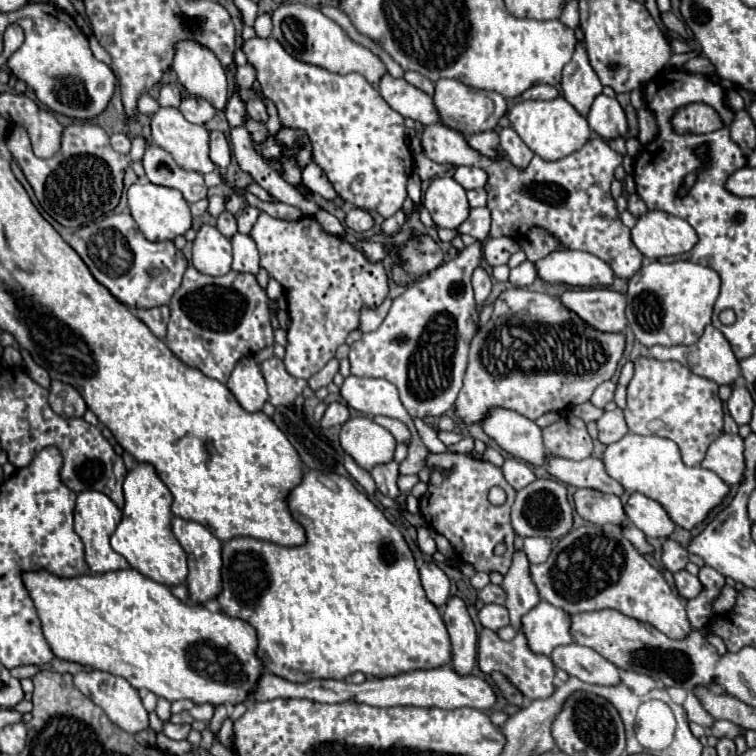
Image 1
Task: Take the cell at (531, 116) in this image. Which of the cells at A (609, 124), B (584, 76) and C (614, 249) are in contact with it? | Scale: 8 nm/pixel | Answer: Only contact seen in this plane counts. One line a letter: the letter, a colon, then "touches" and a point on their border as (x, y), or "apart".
A: touches (589, 125)
B: touches (571, 105)
C: touches (564, 156)

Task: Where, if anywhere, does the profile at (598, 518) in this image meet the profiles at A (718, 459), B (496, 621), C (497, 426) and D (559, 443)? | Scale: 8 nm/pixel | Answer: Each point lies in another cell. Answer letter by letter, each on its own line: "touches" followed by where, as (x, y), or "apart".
A: apart
B: apart
C: apart
D: apart

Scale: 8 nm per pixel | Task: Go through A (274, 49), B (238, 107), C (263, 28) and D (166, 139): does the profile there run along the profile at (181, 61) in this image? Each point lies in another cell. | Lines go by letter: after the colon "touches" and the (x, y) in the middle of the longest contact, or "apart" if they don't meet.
A: apart
B: touches (227, 101)
C: apart
D: apart

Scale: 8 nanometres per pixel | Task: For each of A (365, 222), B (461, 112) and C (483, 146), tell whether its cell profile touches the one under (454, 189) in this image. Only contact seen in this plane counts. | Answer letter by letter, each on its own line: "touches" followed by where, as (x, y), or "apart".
A: apart
B: apart
C: apart

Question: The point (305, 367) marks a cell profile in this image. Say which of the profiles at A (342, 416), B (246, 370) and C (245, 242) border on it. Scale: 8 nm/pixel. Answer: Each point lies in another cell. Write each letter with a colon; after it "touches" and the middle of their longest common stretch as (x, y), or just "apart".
A: apart
B: apart
C: touches (257, 248)

